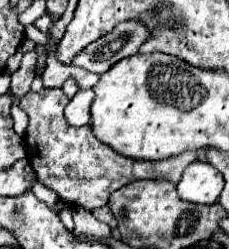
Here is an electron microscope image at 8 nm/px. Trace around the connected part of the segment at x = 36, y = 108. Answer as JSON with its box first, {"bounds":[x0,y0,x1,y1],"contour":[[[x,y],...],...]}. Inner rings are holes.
{"bounds":[19,89,197,211],"contour":[[[41,89],[39,93],[29,91],[19,101],[19,107],[29,117],[25,143],[37,179],[45,187],[51,187],[59,195],[59,199],[71,207],[81,207],[87,211],[99,209],[107,205],[113,191],[137,179],[169,179],[175,183],[177,179],[181,179],[183,169],[197,159],[195,151],[183,151],[163,161],[137,161],[125,157],[107,143],[99,141],[91,125],[71,127],[63,115],[65,105],[67,105],[67,95],[63,93],[63,89]]]}

